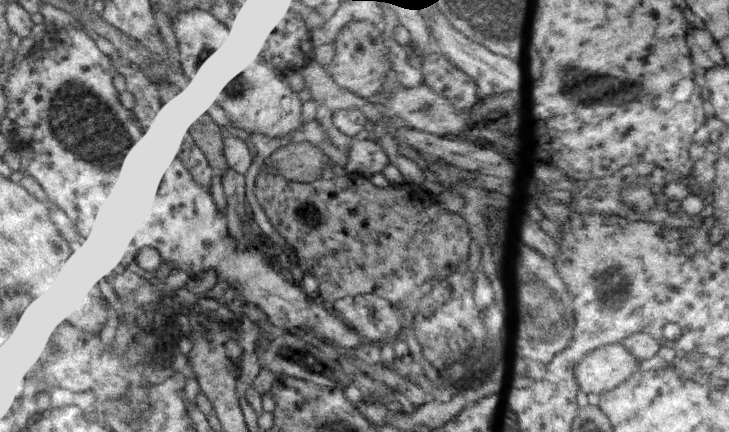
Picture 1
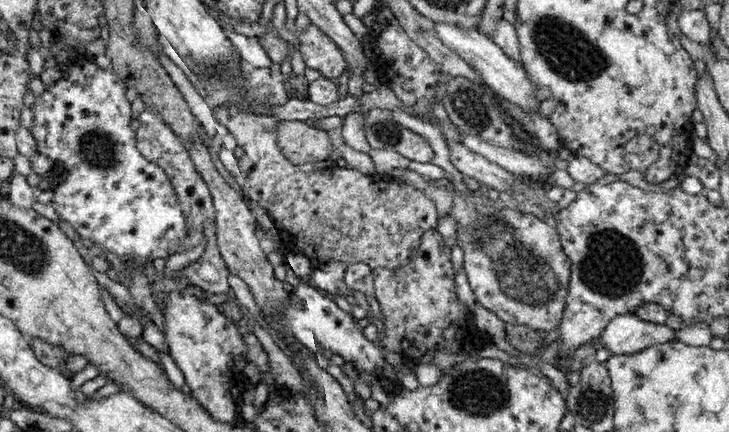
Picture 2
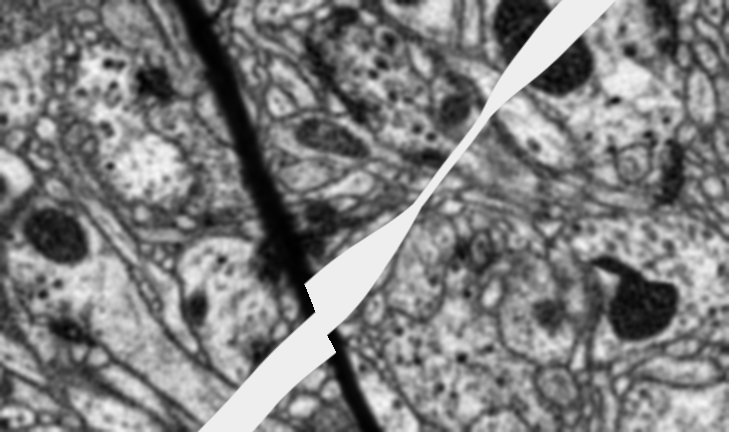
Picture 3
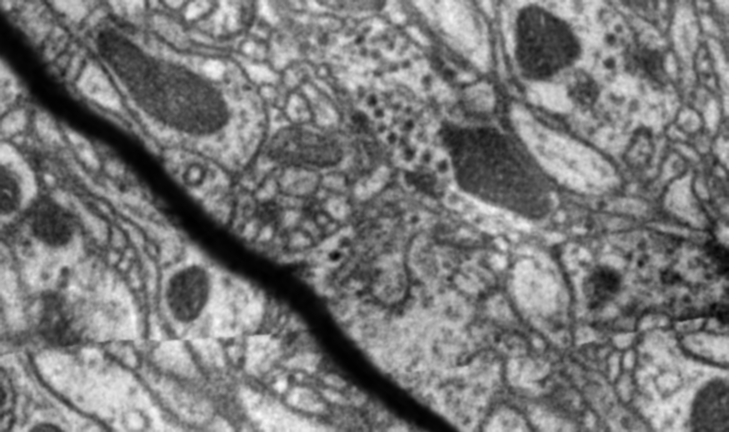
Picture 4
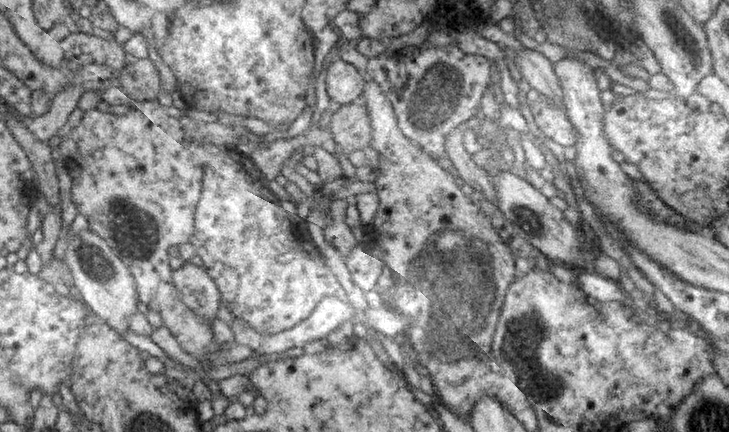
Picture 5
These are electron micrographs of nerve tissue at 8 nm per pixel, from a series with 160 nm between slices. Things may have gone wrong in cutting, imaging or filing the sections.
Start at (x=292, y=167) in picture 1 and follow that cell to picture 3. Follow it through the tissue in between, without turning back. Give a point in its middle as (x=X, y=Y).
(x=305, y=175)

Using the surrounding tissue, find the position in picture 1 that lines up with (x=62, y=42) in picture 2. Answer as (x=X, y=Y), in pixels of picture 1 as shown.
(x=48, y=19)

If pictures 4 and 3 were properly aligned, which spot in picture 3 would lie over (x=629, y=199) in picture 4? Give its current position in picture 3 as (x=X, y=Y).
(x=639, y=199)

